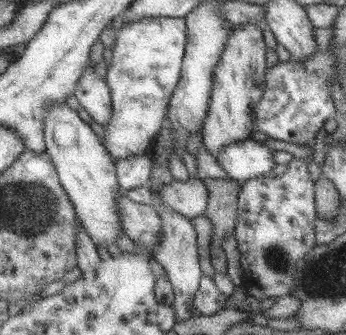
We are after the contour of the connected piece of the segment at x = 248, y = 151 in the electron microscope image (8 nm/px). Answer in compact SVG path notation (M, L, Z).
M251 138L235 141L219 149L219 166L240 184L268 173L275 167L271 149Z

